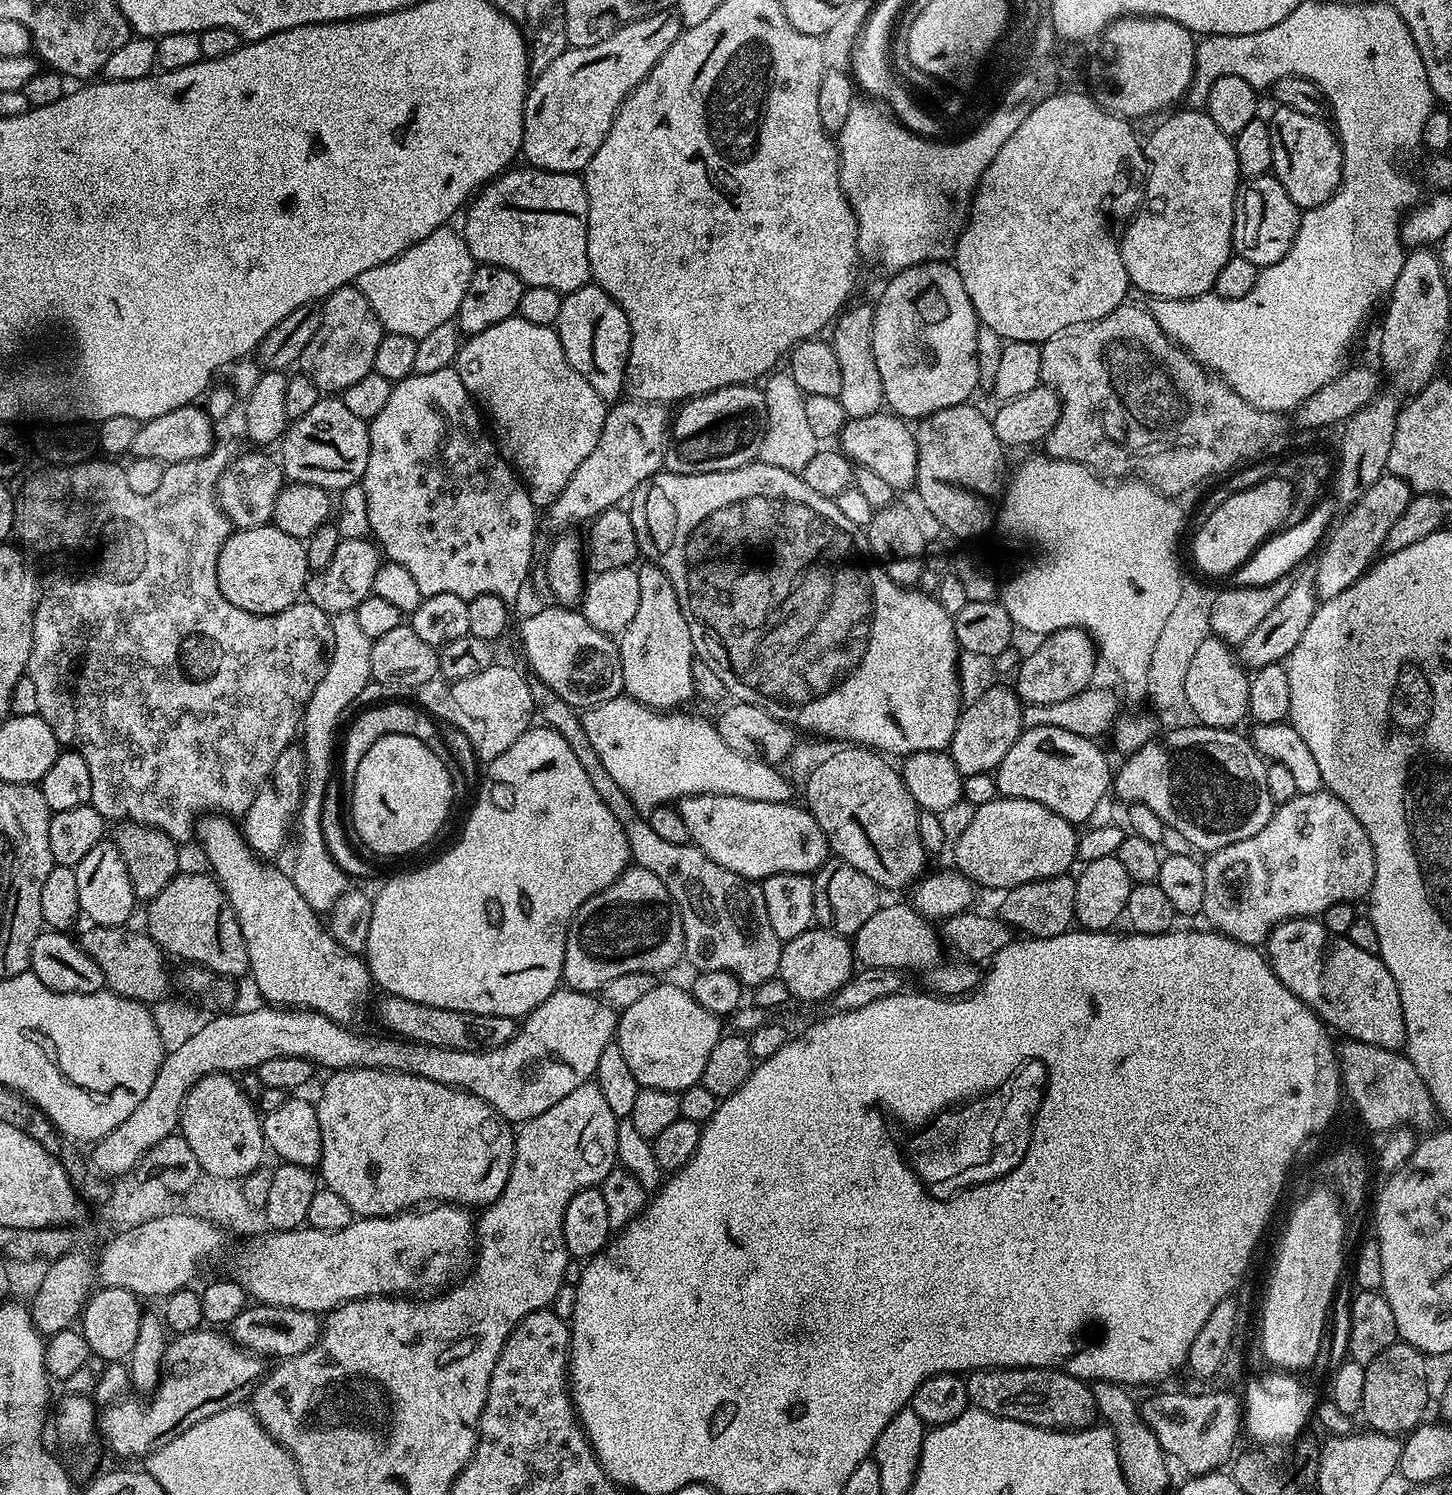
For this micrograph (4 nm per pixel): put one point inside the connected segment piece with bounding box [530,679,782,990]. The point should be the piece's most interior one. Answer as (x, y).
(724, 920)

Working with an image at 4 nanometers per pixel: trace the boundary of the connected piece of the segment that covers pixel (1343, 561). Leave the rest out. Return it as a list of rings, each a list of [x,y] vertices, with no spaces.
[[[1385,474],[1358,498],[1356,504],[1347,509],[1348,512],[1340,520],[1340,525],[1333,527],[1327,533],[1322,547],[1319,549],[1320,558],[1314,562],[1316,570],[1316,594],[1321,601],[1342,594],[1359,576],[1363,576],[1372,567],[1378,553],[1383,549],[1386,534],[1390,534],[1390,526],[1398,522],[1398,514],[1410,506],[1414,493],[1406,481],[1391,474]]]

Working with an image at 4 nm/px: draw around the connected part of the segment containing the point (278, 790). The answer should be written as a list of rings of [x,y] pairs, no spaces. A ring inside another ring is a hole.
[[[290,746],[282,750],[282,754],[278,754],[278,762],[274,762],[270,779],[257,792],[254,802],[242,817],[244,839],[261,858],[272,858],[283,846],[284,839],[287,836],[289,839],[290,829],[300,811],[300,800],[304,796],[304,765],[303,747]]]

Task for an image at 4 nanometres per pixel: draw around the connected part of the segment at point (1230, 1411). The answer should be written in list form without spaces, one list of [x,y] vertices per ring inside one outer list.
[[[1160,1392],[1142,1400],[1138,1411],[1164,1452],[1176,1458],[1192,1476],[1223,1467],[1223,1463],[1233,1457],[1238,1434],[1242,1432],[1242,1404],[1239,1397],[1230,1392]]]

